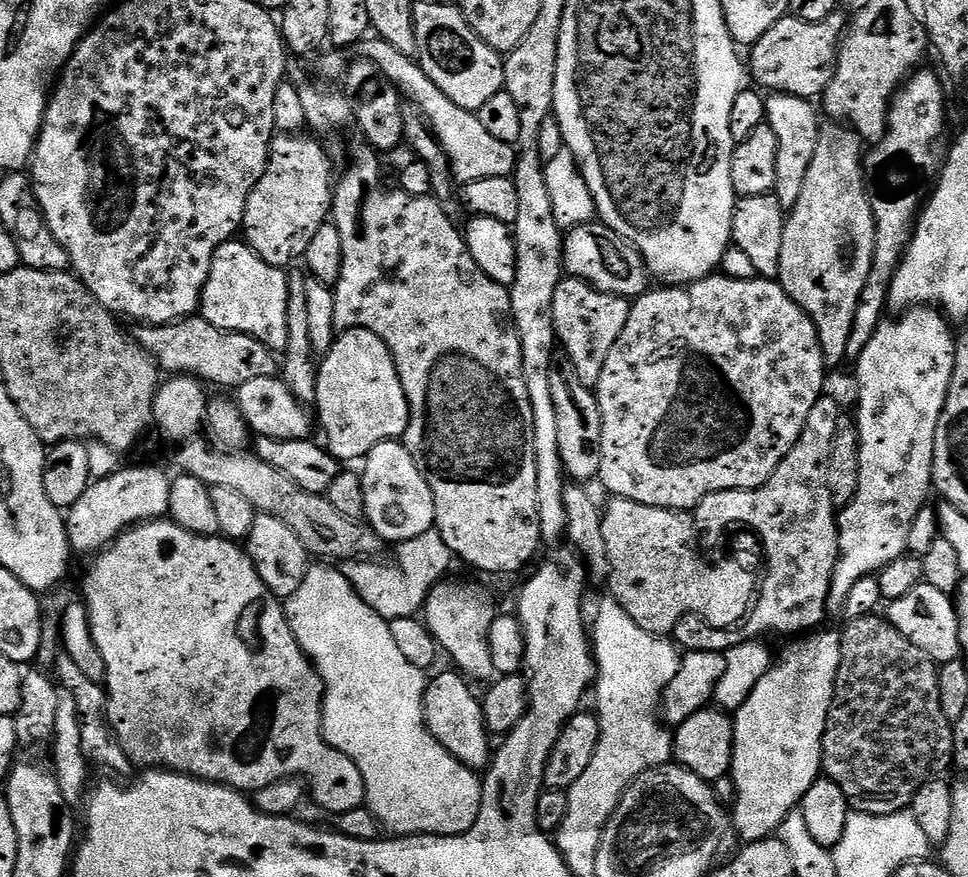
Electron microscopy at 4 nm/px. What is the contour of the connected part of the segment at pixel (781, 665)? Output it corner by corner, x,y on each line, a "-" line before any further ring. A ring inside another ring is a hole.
816,630
811,634
805,635
803,638
797,639
795,642
797,644
792,644
788,649
785,650
784,653
779,653
778,659
773,663
772,667
769,668
766,675
762,678
762,682
758,682
758,686
754,686
754,690
750,694
750,698
746,698
746,702
742,702
742,706
739,710
734,713
734,754
732,755
732,771
730,773
732,777
732,781
735,784
736,794
735,799
732,801
730,805
730,828
733,833
737,832
738,835
741,836
741,841
744,844
753,844
755,840
766,840
769,839
779,829
780,824
785,820
785,818
790,815
790,813
797,811
798,805
801,803
803,796
806,794
808,790
810,790
811,786
822,772
822,761
820,759
820,751
822,750
822,738
824,737
824,727
826,726
826,722
828,721
828,711
830,710
830,706
832,705
832,695
834,694
834,690
836,689
836,675
838,674
838,670
840,669
840,637
841,633
839,631
836,632
824,632
825,630

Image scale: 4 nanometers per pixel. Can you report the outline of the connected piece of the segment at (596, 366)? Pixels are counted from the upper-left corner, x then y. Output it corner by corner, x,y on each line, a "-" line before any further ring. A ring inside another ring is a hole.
564,278
558,290
554,290
552,313
556,339
563,355
564,352
568,355
576,379
581,380
586,387
595,389
602,374
602,366
606,366
606,354
610,354
614,342
618,342
618,334
622,334
622,326
626,326
629,307
625,297
599,292
585,280

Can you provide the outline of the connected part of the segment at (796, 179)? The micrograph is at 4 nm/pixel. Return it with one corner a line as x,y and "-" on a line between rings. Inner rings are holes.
785,92
769,95
764,102
764,111
766,122
774,132
774,138
778,140
778,178
774,195
783,208
790,210
794,202
798,202
798,194
802,194
802,182
806,182
810,161
813,160
814,150
818,147
822,116
813,101
803,100

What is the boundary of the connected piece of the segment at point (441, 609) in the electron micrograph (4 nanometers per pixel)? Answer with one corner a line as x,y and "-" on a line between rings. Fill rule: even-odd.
443,580
433,587
424,605
424,621
437,645
452,658
453,665
473,681
488,682
495,677
489,634
497,617
493,596
472,582

